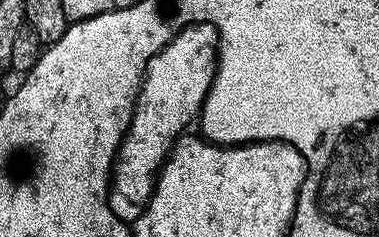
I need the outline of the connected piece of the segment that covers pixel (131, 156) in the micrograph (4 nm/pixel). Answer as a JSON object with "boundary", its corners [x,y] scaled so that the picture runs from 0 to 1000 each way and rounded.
{"boundary":[[[562,84],[525,89],[525,105],[512,105],[491,139],[480,139],[475,118],[470,139],[427,156],[427,173],[417,173],[412,194],[422,215],[422,241],[412,241],[396,266],[396,283],[372,291],[354,384],[343,392],[354,426],[343,443],[338,540],[314,553],[314,586],[306,586],[303,603],[311,637],[322,637],[322,671],[311,696],[311,772],[290,840],[290,865],[311,907],[332,924],[359,916],[385,814],[406,781],[417,781],[412,738],[433,730],[438,688],[449,688],[449,662],[470,646],[485,595],[517,578],[512,460],[522,451],[533,392],[559,392],[559,359],[575,325],[583,173],[583,122]]]}

